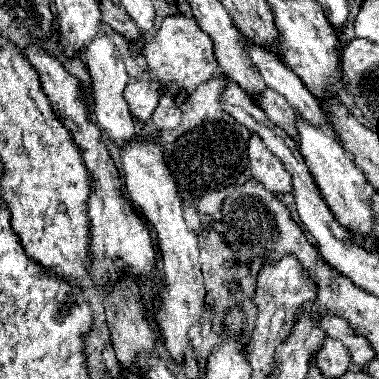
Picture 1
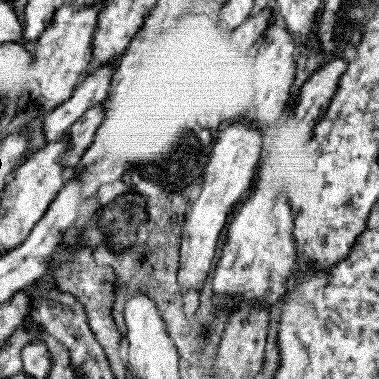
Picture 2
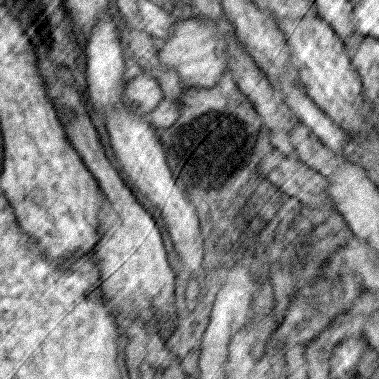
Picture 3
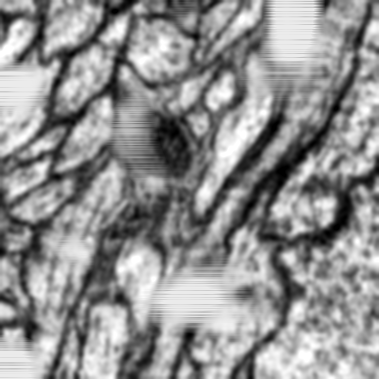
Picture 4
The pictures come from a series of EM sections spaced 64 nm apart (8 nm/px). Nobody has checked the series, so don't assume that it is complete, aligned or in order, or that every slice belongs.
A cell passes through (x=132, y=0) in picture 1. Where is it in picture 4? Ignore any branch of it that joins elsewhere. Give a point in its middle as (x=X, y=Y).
(x=215, y=19)

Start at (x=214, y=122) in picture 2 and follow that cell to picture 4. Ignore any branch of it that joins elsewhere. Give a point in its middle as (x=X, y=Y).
(x=199, y=122)

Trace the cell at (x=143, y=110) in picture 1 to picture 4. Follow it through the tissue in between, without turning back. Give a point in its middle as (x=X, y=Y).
(x=221, y=96)

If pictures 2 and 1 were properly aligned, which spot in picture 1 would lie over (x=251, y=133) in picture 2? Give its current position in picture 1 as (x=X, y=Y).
(x=127, y=133)

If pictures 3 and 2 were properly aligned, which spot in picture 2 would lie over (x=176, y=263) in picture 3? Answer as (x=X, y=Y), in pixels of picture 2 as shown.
(x=211, y=260)

